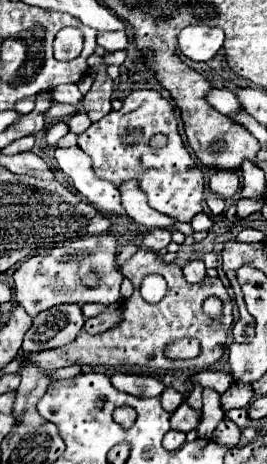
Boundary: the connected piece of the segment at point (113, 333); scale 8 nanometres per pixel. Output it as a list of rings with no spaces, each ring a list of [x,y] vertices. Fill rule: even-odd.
[[[138,250],[122,266],[122,274],[132,280],[134,294],[124,300],[124,314],[122,314],[120,326],[114,326],[112,330],[106,330],[104,334],[98,334],[98,336],[80,332],[74,342],[54,348],[54,350],[42,350],[34,356],[28,356],[28,358],[24,358],[24,364],[36,362],[38,366],[42,366],[46,370],[56,370],[56,368],[72,366],[72,364],[86,364],[86,366],[138,364],[138,366],[146,366],[153,370],[190,370],[190,368],[202,370],[202,368],[212,368],[222,358],[222,354],[226,350],[226,336],[234,322],[234,316],[232,316],[234,304],[232,304],[232,298],[230,298],[226,286],[222,284],[222,280],[218,276],[204,278],[204,282],[198,282],[198,284],[190,284],[190,282],[186,282],[186,278],[182,276],[182,270],[178,266],[162,262],[160,256],[152,250]],[[148,274],[160,274],[168,282],[168,294],[158,304],[148,304],[140,296],[140,282]],[[208,296],[222,298],[224,306],[228,308],[228,312],[224,312],[224,316],[220,320],[210,320],[202,312],[202,300]],[[182,338],[196,338],[200,342],[202,352],[198,358],[170,360],[168,356],[164,356],[166,344],[182,340]]]

